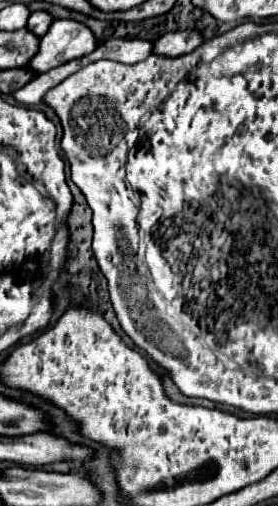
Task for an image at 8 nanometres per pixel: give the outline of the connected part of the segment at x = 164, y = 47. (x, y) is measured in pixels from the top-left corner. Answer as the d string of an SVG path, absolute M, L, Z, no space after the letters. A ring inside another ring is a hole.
M184 30L184 32L170 32L164 34L154 42L152 54L160 54L166 58L178 58L182 54L192 52L202 44L202 36L196 30Z

